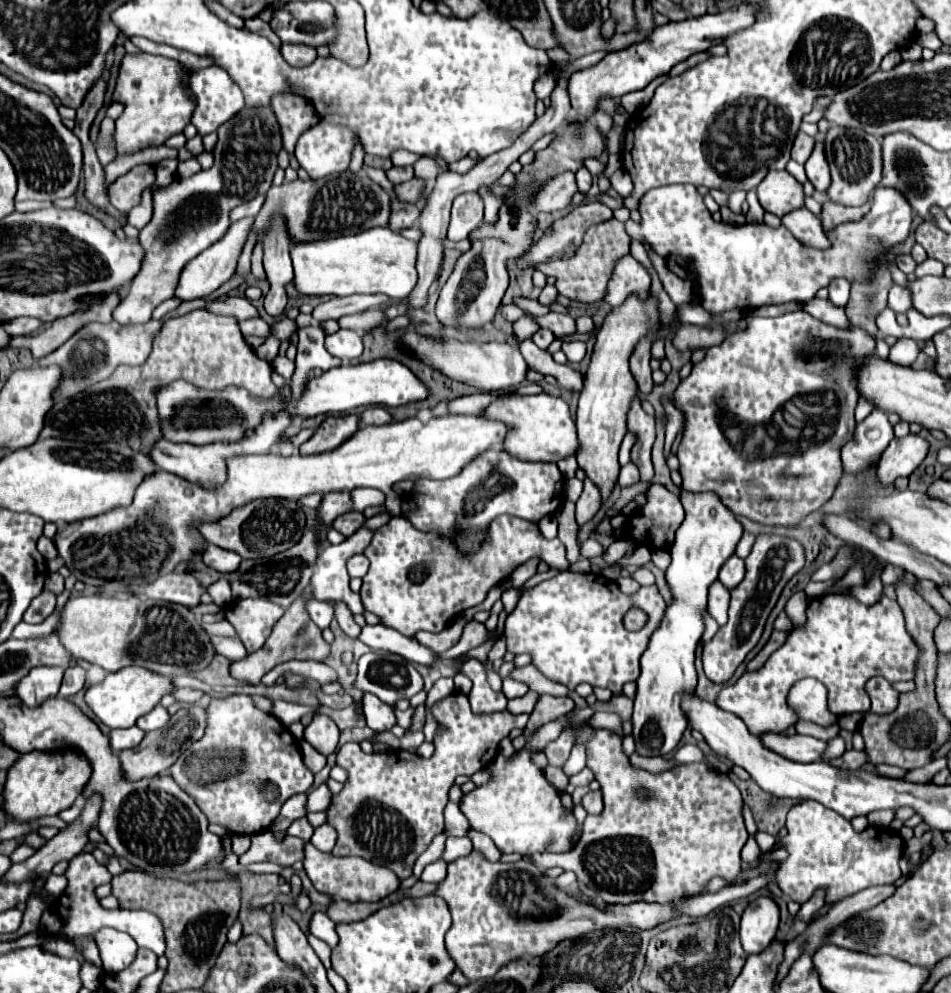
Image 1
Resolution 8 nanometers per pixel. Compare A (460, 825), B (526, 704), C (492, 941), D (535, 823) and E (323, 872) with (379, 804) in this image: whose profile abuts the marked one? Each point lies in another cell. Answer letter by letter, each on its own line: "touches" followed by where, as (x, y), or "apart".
A: touches (443, 816)
B: touches (516, 713)
C: apart
D: touches (492, 759)
E: touches (369, 860)

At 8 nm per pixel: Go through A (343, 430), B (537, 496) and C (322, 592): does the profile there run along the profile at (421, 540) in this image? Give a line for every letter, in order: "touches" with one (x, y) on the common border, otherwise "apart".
A: apart
B: touches (455, 540)
C: touches (368, 543)

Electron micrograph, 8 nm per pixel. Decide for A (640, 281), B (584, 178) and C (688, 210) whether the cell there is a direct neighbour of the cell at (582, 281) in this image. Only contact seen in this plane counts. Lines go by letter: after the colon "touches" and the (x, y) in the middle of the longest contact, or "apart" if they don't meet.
A: touches (610, 273)
B: apart
C: touches (626, 231)

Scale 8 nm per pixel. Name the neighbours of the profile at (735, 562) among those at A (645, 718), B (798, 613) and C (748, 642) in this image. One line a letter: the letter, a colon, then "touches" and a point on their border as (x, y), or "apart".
A: touches (723, 564)
B: apart
C: touches (743, 576)

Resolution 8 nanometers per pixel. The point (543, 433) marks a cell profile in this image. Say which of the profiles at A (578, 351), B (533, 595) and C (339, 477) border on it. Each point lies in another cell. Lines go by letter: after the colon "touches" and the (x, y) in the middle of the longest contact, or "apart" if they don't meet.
A: apart
B: apart
C: touches (501, 423)

